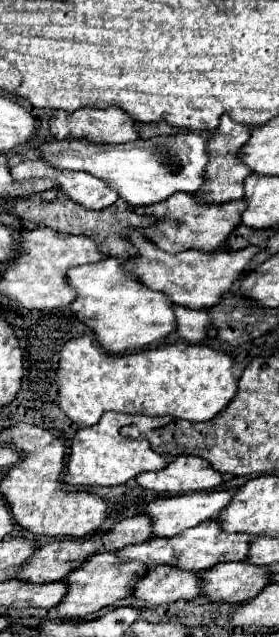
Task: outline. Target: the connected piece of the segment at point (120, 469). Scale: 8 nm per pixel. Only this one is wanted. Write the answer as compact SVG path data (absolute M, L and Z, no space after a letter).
M107 411L101 415L99 423L93 427L79 429L71 443L71 455L67 463L67 473L63 477L63 483L69 485L121 485L131 479L135 479L139 473L145 471L159 471L167 465L167 457L151 451L147 441L137 441L131 437L123 437L119 433L125 425L137 425L137 427L163 427L173 417L147 417L147 415L123 415Z

